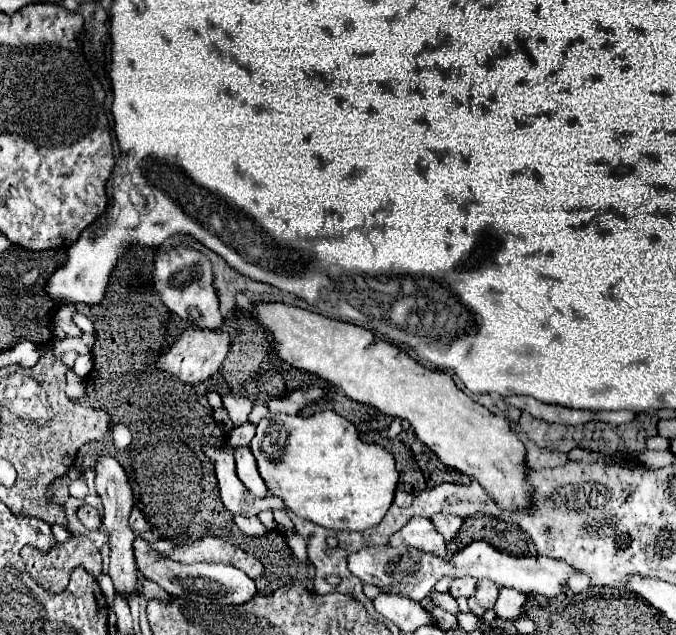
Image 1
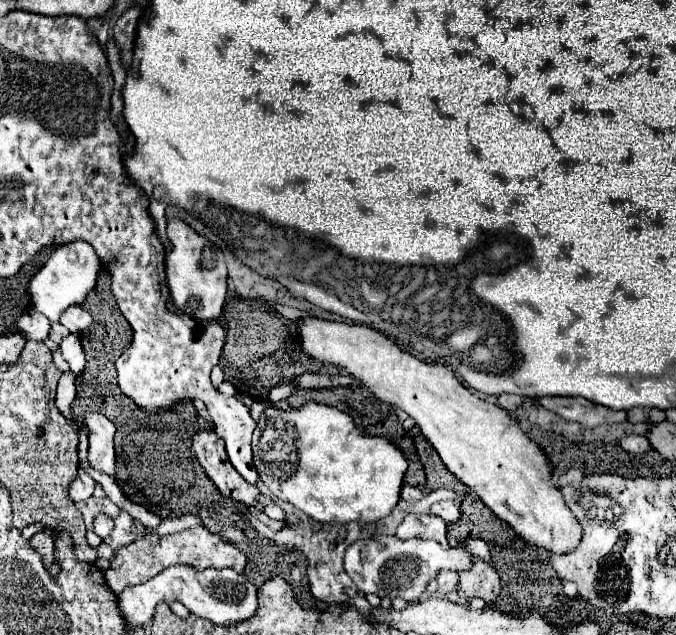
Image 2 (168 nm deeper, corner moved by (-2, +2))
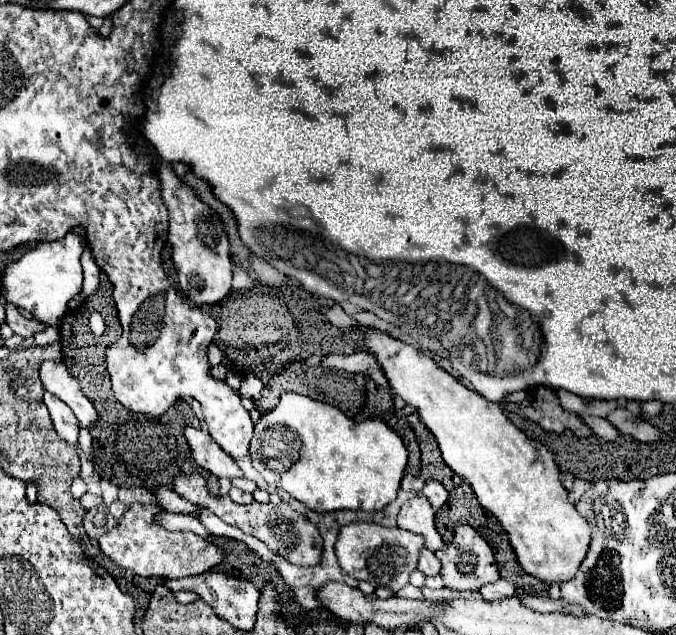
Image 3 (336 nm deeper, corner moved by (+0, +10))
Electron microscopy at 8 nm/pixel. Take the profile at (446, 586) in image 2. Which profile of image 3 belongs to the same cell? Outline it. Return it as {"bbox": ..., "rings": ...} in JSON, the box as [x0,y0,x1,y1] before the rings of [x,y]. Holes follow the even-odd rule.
{"bbox":[418,549,440,575],"rings":[[[422,549],[420,551],[420,557],[418,557],[418,569],[424,573],[424,575],[438,575],[438,569],[440,569],[440,561],[436,559],[436,555],[428,549]]]}

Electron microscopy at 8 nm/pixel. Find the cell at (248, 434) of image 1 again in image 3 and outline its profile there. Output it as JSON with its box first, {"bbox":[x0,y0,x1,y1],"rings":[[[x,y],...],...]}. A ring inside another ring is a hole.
{"bbox":[240,373,262,401],"rings":[[[248,373],[248,375],[242,375],[242,385],[240,385],[240,391],[244,397],[256,401],[260,399],[260,393],[262,393],[262,381],[254,375],[254,373]]]}

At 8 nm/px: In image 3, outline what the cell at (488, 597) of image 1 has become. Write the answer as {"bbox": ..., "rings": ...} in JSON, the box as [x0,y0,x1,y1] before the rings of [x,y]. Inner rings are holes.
{"bbox":[436,525,500,591],"rings":[[[458,525],[454,529],[452,543],[438,549],[436,557],[442,561],[440,577],[444,579],[444,587],[448,587],[448,589],[454,589],[454,591],[478,591],[482,585],[494,583],[494,581],[500,579],[498,565],[496,565],[496,559],[494,559],[494,553],[492,553],[490,545],[470,525]]]}

